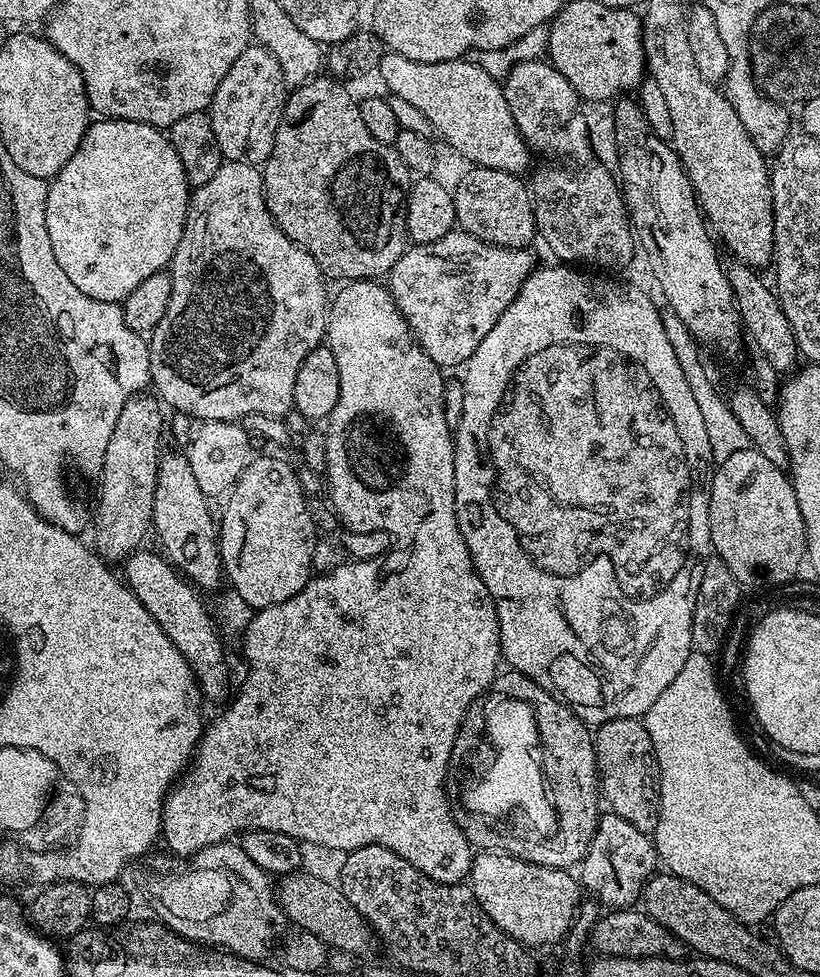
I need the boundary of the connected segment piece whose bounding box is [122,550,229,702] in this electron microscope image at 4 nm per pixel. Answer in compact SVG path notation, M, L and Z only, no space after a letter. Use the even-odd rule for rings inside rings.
M137 550L123 561L122 576L128 589L136 595L138 602L142 602L142 606L146 606L146 610L150 610L154 622L162 626L166 638L170 638L170 642L178 646L196 676L196 683L200 685L205 701L227 701L228 656L224 653L224 644L220 641L221 633L213 613L212 616L208 613L203 598L199 596L201 593L159 551L144 551Z

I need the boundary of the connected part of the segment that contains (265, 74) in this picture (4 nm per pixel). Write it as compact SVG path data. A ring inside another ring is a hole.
M259 46L242 50L238 62L234 62L226 78L222 78L222 86L218 86L210 109L221 157L225 161L263 165L274 146L274 134L280 125L280 111L284 109L285 99L286 85L278 58Z

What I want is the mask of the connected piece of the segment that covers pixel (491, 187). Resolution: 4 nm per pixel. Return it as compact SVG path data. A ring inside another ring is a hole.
M472 166L469 172L454 184L452 197L456 211L456 223L487 244L499 248L528 248L536 230L536 209L532 207L532 193L519 175L506 170Z

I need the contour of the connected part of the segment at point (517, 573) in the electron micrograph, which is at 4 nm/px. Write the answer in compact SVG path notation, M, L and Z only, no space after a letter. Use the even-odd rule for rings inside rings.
M540 266L540 267L537 267L537 268L536 268L536 269L535 269L535 271L533 271L533 273L532 273L532 275L531 275L531 276L528 276L528 277L527 277L527 278L526 278L526 282L525 282L525 283L524 283L524 285L523 285L523 286L522 286L522 290L518 290L518 298L514 298L514 302L510 302L510 306L506 306L506 310L505 310L505 311L504 311L504 313L503 313L503 314L502 314L502 318L498 318L498 322L494 322L494 330L490 330L490 334L486 334L486 338L482 338L482 342L478 342L478 350L474 350L474 354L473 354L473 355L472 355L472 357L471 357L471 358L469 358L469 360L468 360L468 363L467 363L467 365L466 365L466 367L465 367L465 368L464 368L464 369L463 369L463 372L464 372L464 371L465 371L465 372L464 372L464 376L463 376L463 375L462 375L462 383L463 383L463 386L464 386L464 397L463 397L463 398L462 398L462 418L461 418L461 419L460 419L460 421L459 421L459 422L458 422L458 426L457 426L457 427L456 427L456 429L454 429L454 506L455 506L455 507L456 507L456 517L457 517L457 518L458 518L458 530L462 530L462 538L463 538L463 539L464 539L464 541L465 541L465 542L466 542L466 550L470 550L470 558L471 558L471 559L472 559L472 561L473 561L473 562L474 562L474 566L475 566L475 567L476 567L476 572L477 572L477 573L478 573L478 575L480 575L480 577L481 577L481 578L482 578L482 582L483 582L483 583L484 583L484 585L485 585L485 586L486 586L486 590L490 590L490 598L491 598L491 599L492 599L492 601L493 601L493 602L494 602L494 606L495 606L495 607L496 607L496 613L497 613L497 614L498 614L498 626L499 626L499 627L500 627L500 651L501 651L501 653L502 653L502 656L503 656L503 659L504 659L504 660L505 660L505 661L506 661L506 664L508 664L508 665L507 665L507 667L508 667L508 668L509 668L509 669L512 669L512 670L515 670L515 671L517 671L517 672L519 672L519 673L520 673L520 675L521 675L521 676L525 676L525 677L526 677L526 678L530 678L530 679L531 679L531 680L532 680L532 681L534 681L534 683L535 683L535 684L536 684L536 685L537 685L537 686L539 686L539 688L545 688L545 690L546 690L546 691L547 691L547 692L549 692L549 693L550 693L550 694L551 694L551 696L552 696L552 697L554 697L554 698L555 698L555 700L558 700L558 701L560 701L560 703L561 703L561 704L564 704L564 705L565 705L565 706L566 706L566 707L567 707L567 708L568 708L568 709L570 709L570 710L571 710L571 711L572 711L572 713L574 713L574 714L575 714L575 715L576 715L576 717L577 717L577 718L578 718L578 719L580 719L580 720L582 720L582 721L584 721L584 723L585 723L585 724L587 724L587 725L589 725L589 726L599 726L599 725L601 725L601 724L605 724L605 723L606 723L606 722L610 722L610 721L611 721L611 720L613 720L613 719L614 719L614 718L630 718L630 717L631 717L631 716L634 716L634 717L637 717L637 718L642 718L642 717L644 717L644 715L646 715L646 714L647 714L647 712L648 712L648 711L649 711L649 710L650 710L650 706L654 706L654 702L658 702L658 697L660 697L660 695L661 695L661 694L662 694L662 690L666 690L666 686L670 686L670 682L674 682L674 678L675 678L675 677L676 677L676 675L678 675L678 670L682 670L682 665L683 665L683 664L684 664L684 663L685 663L685 662L686 662L686 658L687 658L687 657L688 657L688 655L689 655L689 654L690 654L690 653L691 653L691 652L693 652L693 651L694 651L694 649L693 649L693 647L692 647L692 634L693 634L693 631L694 631L694 623L693 623L693 621L692 621L692 620L693 620L693 618L694 618L694 604L695 604L695 602L696 602L696 595L697 595L697 594L698 594L698 586L699 586L699 585L700 585L700 583L701 583L701 582L702 582L702 570L703 570L703 569L704 569L704 567L705 567L705 566L706 566L706 562L707 562L707 561L708 561L708 557L709 557L709 556L711 556L711 555L713 555L713 551L712 551L712 539L711 539L711 538L710 538L710 510L709 510L709 509L708 509L708 489L709 489L709 487L710 487L710 467L709 467L709 468L708 468L708 464L709 464L709 465L711 465L711 464L712 464L712 463L713 463L713 459L712 459L712 451L711 451L711 450L710 450L710 438L706 438L706 426L705 426L705 425L704 425L704 424L703 424L703 422L702 422L702 410L698 410L698 401L697 401L697 400L696 400L696 399L694 399L694 398L693 398L693 397L692 397L692 391L691 391L691 390L690 390L690 386L689 386L689 385L688 385L688 384L687 384L687 382L686 382L686 378L685 378L685 377L684 377L684 375L683 375L683 374L682 374L682 366L678 366L678 354L674 354L674 346L670 346L670 338L666 338L666 330L665 330L665 329L664 329L664 317L663 317L663 315L662 315L662 312L661 312L661 309L659 309L659 310L658 310L658 309L656 309L656 304L655 304L655 302L654 302L654 301L652 301L652 300L651 300L651 298L650 298L650 297L648 297L648 296L647 296L647 294L646 294L646 293L644 293L644 292L643 292L643 290L642 290L642 289L640 289L640 288L627 288L627 286L626 286L626 285L624 285L624 284L619 284L619 282L618 282L618 281L616 281L616 280L603 280L603 278L602 278L602 277L600 277L600 276L603 276L603 275L600 275L600 274L588 274L588 275L592 275L592 276L583 276L583 274L582 274L582 273L580 273L580 272L583 272L583 271L581 271L581 269L580 269L580 268L579 268L579 267L576 267L576 266L556 266L556 267L560 267L560 268L543 268L543 266Z

